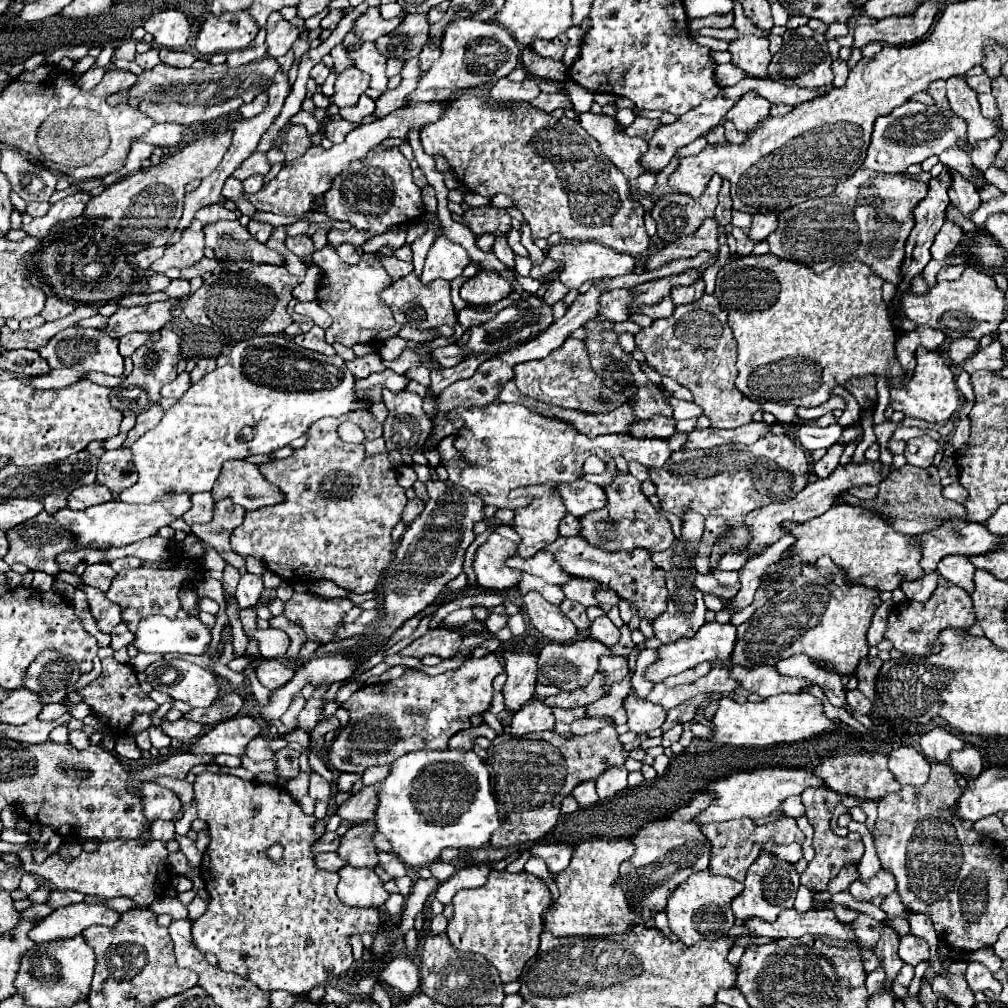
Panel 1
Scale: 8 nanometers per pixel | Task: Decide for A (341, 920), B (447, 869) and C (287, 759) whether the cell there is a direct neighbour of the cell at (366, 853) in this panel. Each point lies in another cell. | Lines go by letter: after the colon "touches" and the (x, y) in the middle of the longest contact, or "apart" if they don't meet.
A: apart
B: apart
C: apart

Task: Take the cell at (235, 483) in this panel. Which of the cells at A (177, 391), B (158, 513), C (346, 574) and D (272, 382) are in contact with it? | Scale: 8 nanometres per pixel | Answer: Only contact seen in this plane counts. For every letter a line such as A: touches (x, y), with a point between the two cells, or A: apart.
A: apart
B: apart
C: touches (272, 483)
D: touches (221, 469)

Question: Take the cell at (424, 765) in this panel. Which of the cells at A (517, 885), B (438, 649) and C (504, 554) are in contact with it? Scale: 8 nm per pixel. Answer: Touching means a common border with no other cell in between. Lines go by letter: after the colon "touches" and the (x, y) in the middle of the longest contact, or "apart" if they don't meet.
A: apart
B: apart
C: apart

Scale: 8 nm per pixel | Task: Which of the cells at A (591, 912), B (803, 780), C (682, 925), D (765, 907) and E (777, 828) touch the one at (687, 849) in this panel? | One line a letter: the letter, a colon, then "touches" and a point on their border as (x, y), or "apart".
A: touches (625, 891)
B: touches (706, 808)
C: touches (681, 883)
D: apart
E: touches (710, 845)

